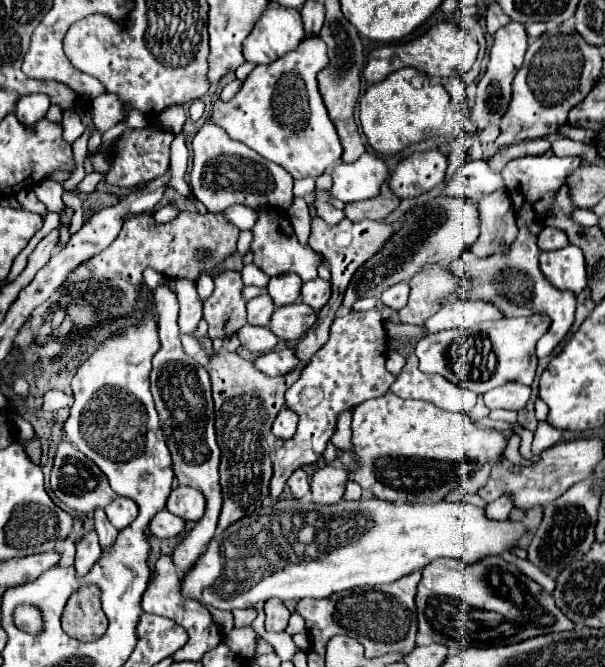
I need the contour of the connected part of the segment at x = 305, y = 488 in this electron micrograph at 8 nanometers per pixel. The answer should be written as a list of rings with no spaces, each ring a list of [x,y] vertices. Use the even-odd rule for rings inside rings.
[[[298,468],[290,478],[288,478],[288,486],[292,490],[292,494],[296,498],[304,498],[310,492],[310,484],[308,484],[308,474],[304,468]]]

